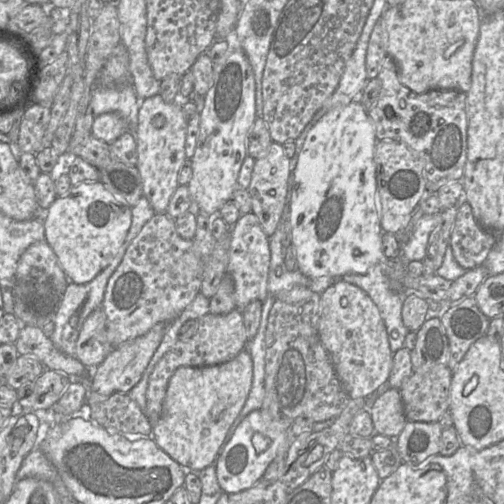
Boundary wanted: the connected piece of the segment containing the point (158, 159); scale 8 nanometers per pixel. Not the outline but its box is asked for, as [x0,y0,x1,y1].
[136,94,188,214]

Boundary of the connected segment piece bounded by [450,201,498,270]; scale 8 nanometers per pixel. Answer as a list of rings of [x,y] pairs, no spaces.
[[[460,201],[450,237],[450,247],[457,263],[466,270],[482,266],[497,241],[498,234],[482,227],[475,219],[471,206],[466,201]]]

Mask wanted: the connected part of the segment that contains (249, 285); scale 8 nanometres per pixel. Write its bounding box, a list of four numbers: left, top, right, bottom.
[227,213,270,310]

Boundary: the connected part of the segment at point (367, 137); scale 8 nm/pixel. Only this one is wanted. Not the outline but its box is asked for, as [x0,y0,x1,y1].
[290,100,388,278]

